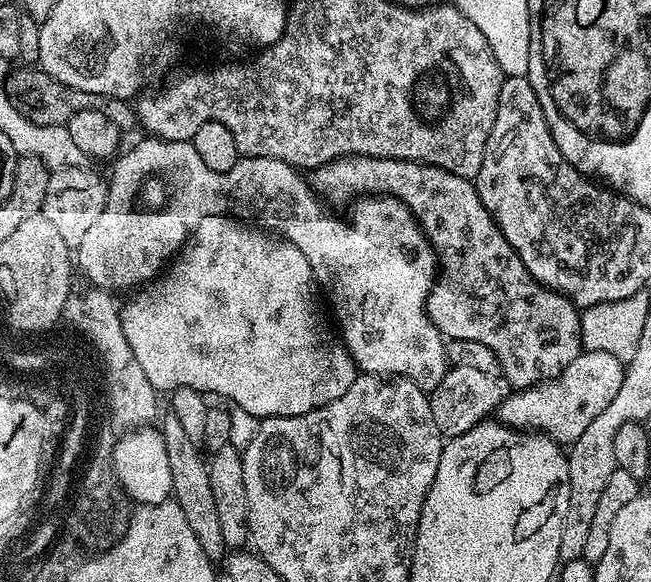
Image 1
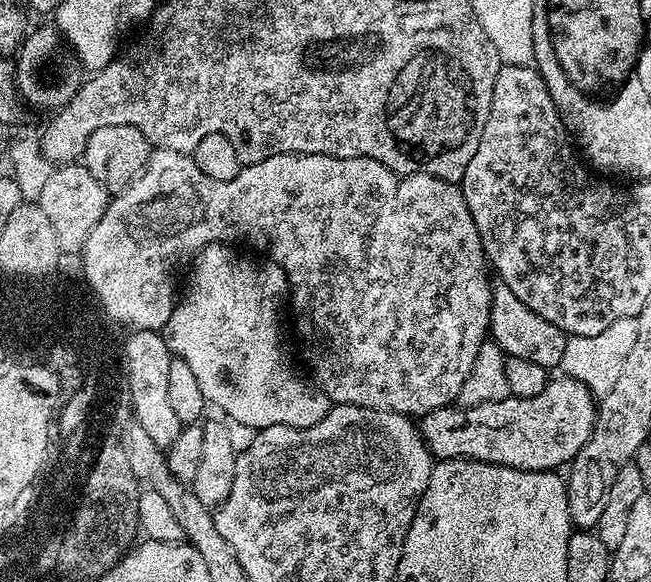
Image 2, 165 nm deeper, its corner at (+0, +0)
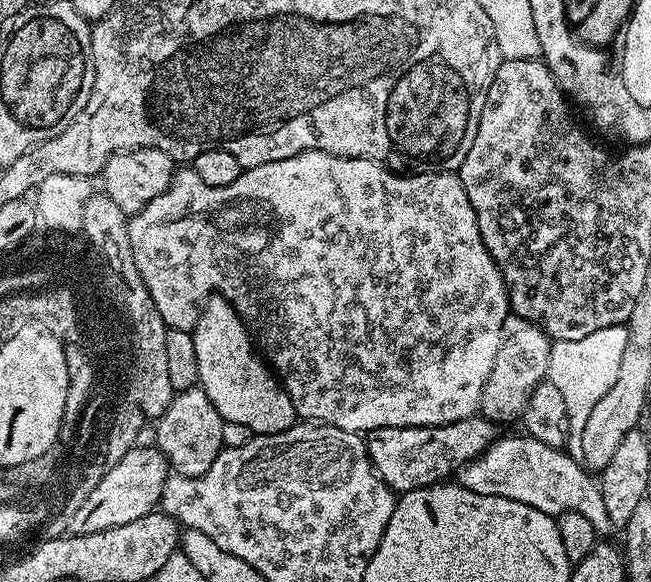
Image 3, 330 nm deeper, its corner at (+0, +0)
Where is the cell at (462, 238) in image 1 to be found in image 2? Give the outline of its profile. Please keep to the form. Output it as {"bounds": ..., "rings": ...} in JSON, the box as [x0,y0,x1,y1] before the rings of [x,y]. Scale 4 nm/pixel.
{"bounds":[488,282,568,370],"rings":[[[500,282],[492,290],[492,309],[488,319],[490,336],[500,349],[508,356],[524,358],[527,362],[537,363],[547,370],[559,365],[562,354],[566,350],[568,336],[558,326],[554,326],[546,318],[538,315],[534,309],[518,294],[514,294],[507,284]]]}

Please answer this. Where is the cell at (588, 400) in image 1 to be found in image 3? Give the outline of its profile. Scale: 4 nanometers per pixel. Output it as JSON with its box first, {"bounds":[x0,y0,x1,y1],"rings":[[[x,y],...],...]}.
{"bounds":[367,415,498,494],"rings":[[[480,415],[437,428],[406,426],[405,428],[379,428],[367,433],[368,459],[373,468],[391,486],[393,492],[403,494],[425,488],[427,484],[447,481],[453,473],[461,471],[497,439],[498,428]]]}

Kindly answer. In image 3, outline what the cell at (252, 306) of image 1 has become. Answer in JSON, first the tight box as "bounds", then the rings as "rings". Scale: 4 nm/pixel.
{"bounds":[191,294,297,436],"rings":[[[219,294],[209,296],[191,334],[198,353],[199,387],[214,402],[223,420],[229,425],[241,424],[249,428],[249,433],[266,436],[285,432],[297,423],[294,402],[290,402],[281,381],[258,355],[248,325],[228,299]]]}

